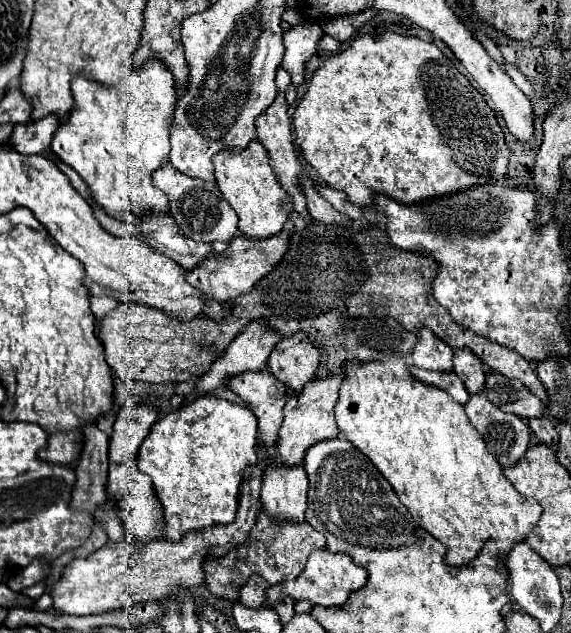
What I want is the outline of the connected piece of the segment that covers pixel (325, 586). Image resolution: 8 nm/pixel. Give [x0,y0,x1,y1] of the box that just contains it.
[265,549,367,607]

